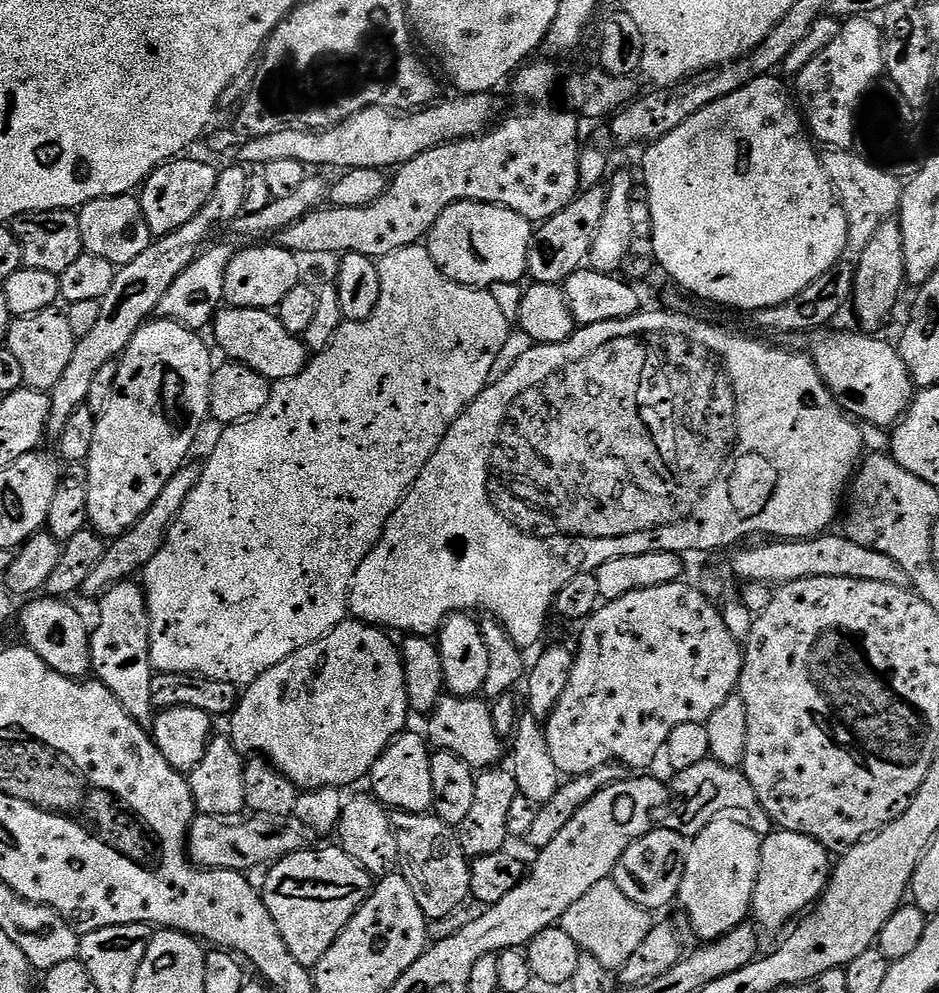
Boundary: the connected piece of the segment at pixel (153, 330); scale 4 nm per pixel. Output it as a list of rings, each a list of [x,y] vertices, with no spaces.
[[[152,318],[141,326],[136,332],[136,337],[130,342],[128,349],[124,351],[124,355],[119,357],[118,378],[114,382],[112,397],[106,406],[106,410],[96,421],[94,446],[90,446],[90,454],[86,461],[88,469],[88,497],[86,498],[86,506],[88,507],[88,523],[93,532],[99,532],[105,538],[115,538],[126,530],[130,530],[130,526],[137,524],[142,518],[142,514],[146,514],[146,510],[150,510],[150,506],[158,498],[158,494],[162,494],[162,486],[166,486],[166,482],[170,482],[170,478],[174,478],[176,471],[191,457],[188,455],[192,452],[192,443],[195,442],[196,435],[199,434],[204,420],[207,421],[209,419],[210,382],[212,381],[212,373],[214,371],[213,349],[211,347],[208,349],[204,345],[203,338],[200,336],[203,335],[199,331],[190,329],[184,324],[163,318]]]

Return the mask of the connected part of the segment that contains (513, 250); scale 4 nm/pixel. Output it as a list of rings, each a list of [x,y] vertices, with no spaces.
[[[463,200],[450,205],[428,231],[426,247],[445,278],[470,288],[491,289],[492,284],[516,284],[528,276],[528,251],[534,231],[533,221],[522,218],[503,204],[479,204]]]

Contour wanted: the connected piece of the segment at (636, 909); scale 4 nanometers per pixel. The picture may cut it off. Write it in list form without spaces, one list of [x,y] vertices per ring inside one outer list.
[[[609,878],[598,882],[594,890],[582,894],[582,898],[578,898],[578,902],[574,902],[570,910],[566,910],[559,927],[574,938],[581,952],[590,953],[594,958],[598,958],[598,962],[602,962],[602,966],[610,970],[619,970],[626,958],[630,958],[630,954],[638,950],[638,946],[651,930],[654,920],[648,916],[651,916],[649,909],[626,898],[626,894],[618,890],[615,879]]]

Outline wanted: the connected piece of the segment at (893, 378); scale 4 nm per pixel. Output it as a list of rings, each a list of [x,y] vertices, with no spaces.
[[[820,330],[811,337],[812,349],[810,355],[812,365],[824,379],[824,385],[832,391],[841,408],[851,414],[857,421],[874,423],[878,427],[888,430],[899,424],[901,416],[908,410],[914,395],[914,385],[910,374],[906,370],[906,362],[902,362],[899,347],[895,343],[887,344],[879,340],[876,334],[861,334],[856,332],[832,332]]]

